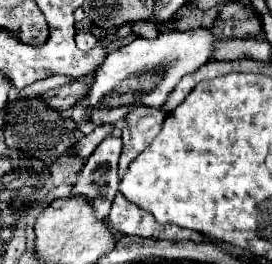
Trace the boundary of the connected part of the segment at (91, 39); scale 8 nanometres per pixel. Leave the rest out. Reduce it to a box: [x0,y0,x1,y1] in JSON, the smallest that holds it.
[75,32,96,52]

